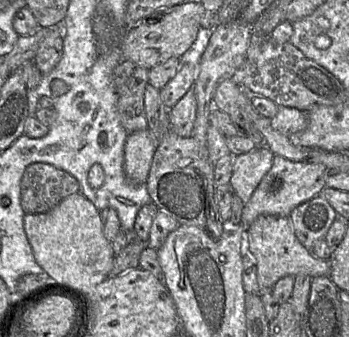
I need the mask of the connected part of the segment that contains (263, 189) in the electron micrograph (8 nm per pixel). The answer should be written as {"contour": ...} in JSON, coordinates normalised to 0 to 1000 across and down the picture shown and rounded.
{"contour":[[[788,460],[779,496],[696,614],[691,671],[705,682],[748,638],[825,644],[845,614],[914,579],[934,555],[937,507],[940,501],[917,484],[842,481],[805,460]]]}

